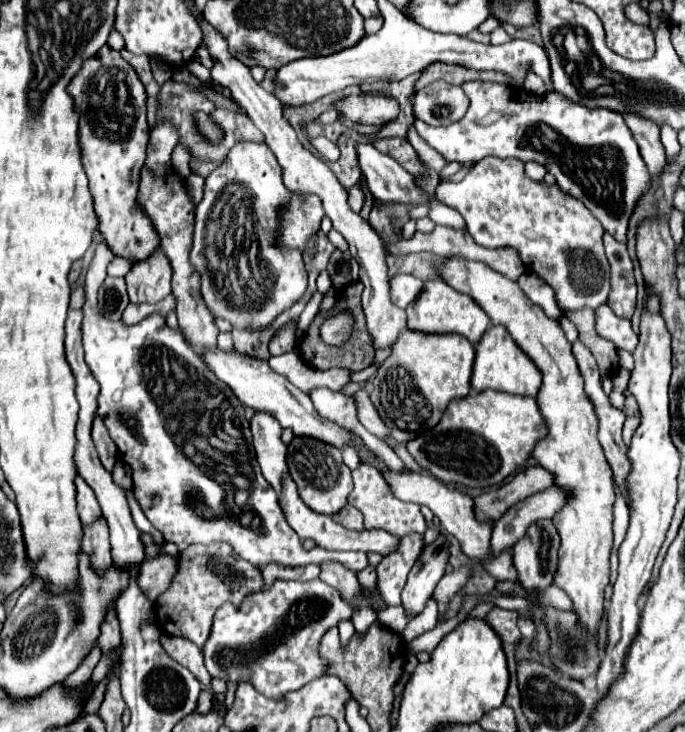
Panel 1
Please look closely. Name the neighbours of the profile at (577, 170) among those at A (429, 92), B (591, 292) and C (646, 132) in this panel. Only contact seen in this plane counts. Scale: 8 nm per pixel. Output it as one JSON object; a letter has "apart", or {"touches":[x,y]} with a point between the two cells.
{"A":{"touches":[466,110]},"B":{"touches":[581,202]},"C":{"touches":[637,145]}}

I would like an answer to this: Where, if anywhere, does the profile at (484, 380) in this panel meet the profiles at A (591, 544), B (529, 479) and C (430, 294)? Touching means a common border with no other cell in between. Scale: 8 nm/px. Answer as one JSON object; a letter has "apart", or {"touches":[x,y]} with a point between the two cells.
{"A":{"touches":[524,353]},"B":"apart","C":{"touches":[482,334]}}

